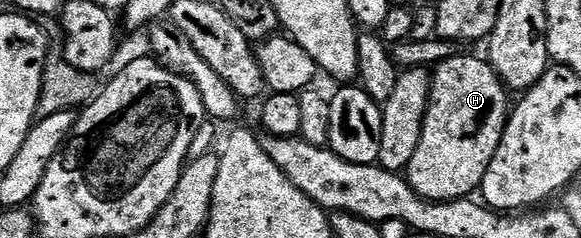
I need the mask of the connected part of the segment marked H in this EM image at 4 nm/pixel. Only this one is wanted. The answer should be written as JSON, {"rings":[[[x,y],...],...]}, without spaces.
{"rings":[[[459,55],[448,59],[447,61],[439,61],[436,68],[432,73],[432,80],[430,82],[430,102],[428,103],[428,111],[426,112],[426,118],[424,119],[424,127],[422,128],[422,134],[420,135],[420,147],[416,147],[416,155],[412,155],[412,163],[404,171],[405,176],[408,178],[411,187],[414,192],[427,203],[433,203],[436,201],[461,201],[469,198],[470,193],[473,191],[481,190],[482,180],[484,175],[488,171],[488,163],[492,163],[492,155],[496,155],[496,151],[500,147],[500,139],[504,135],[506,130],[506,122],[510,120],[512,112],[512,97],[508,92],[506,84],[504,84],[500,78],[498,78],[498,72],[490,65],[489,60],[483,59],[482,61],[478,57],[465,57],[465,55]]]}

